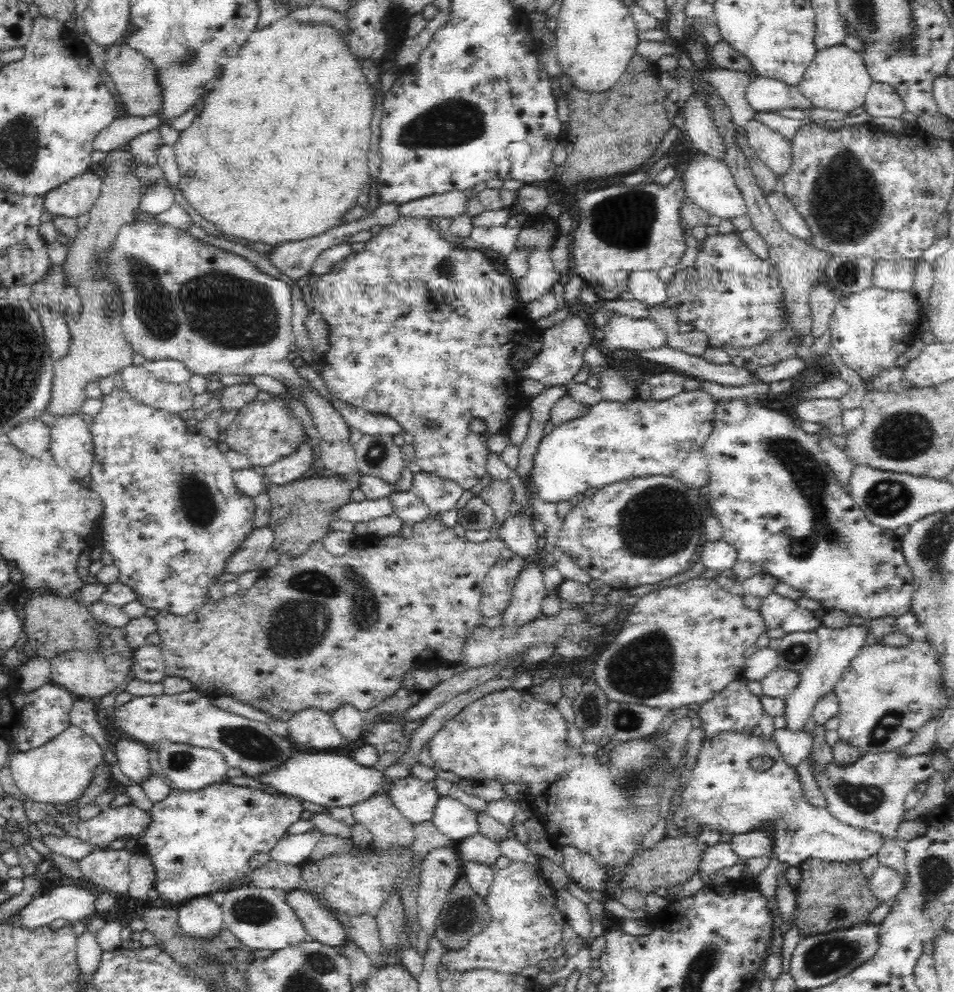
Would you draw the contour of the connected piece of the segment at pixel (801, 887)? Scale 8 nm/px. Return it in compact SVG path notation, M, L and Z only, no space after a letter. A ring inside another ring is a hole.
M809 858L798 868L801 878L798 886L794 887L796 910L792 921L799 928L802 938L866 923L872 910L880 905L869 891L869 879L862 873L860 861L826 862Z

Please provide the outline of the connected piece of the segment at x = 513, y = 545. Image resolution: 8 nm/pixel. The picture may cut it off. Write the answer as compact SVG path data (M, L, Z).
M522 510L516 516L510 515L501 526L498 537L504 541L507 548L510 548L515 555L525 560L536 562L538 555L534 550L540 545L537 540L538 534L532 531L532 520Z

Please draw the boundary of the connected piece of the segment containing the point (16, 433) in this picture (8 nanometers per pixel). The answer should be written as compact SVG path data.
M41 419L26 421L15 426L8 434L9 441L16 449L34 459L41 459L44 453L50 452L51 427Z

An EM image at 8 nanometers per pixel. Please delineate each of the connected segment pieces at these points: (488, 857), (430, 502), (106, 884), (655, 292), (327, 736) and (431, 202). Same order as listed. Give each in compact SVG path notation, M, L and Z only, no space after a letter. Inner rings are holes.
M479 832L456 842L456 845L458 846L457 854L464 862L479 862L494 866L496 858L500 856L498 843L487 836L482 836Z
M418 471L413 474L411 491L430 509L430 512L441 514L456 508L456 502L464 489L453 481L440 476Z
M96 849L92 854L81 858L79 865L83 876L92 884L116 894L126 894L131 881L129 862L134 854L128 849Z
M635 271L629 275L628 290L642 304L660 304L667 299L667 285L659 278L657 271Z
M308 708L294 714L288 721L288 738L296 744L314 748L314 750L328 750L343 743L332 721L332 714L316 708Z
M472 190L446 192L441 195L426 196L398 205L400 218L448 217L454 219L466 213L467 199L473 196Z

